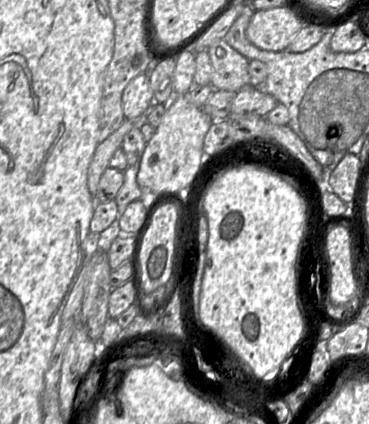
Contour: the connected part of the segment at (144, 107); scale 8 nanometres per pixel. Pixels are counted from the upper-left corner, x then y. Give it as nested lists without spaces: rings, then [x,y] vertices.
[[[149,73],[132,79],[123,91],[122,105],[126,119],[141,119],[154,102]]]

